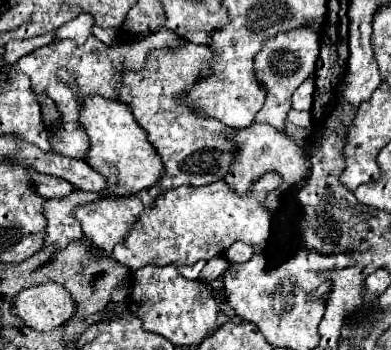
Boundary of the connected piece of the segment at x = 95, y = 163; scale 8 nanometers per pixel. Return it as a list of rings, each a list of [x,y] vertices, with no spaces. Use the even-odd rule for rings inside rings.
[[[67,69],[57,71],[59,81],[69,85],[81,101],[79,111],[79,123],[83,125],[87,137],[89,137],[89,149],[87,149],[87,165],[101,173],[105,181],[109,181],[109,193],[117,195],[133,195],[141,189],[149,189],[153,183],[157,183],[163,175],[163,163],[153,149],[153,145],[147,141],[145,131],[141,125],[133,119],[131,109],[125,107],[125,103],[103,99],[101,95],[81,95],[79,87],[75,83],[75,75],[71,75]]]

